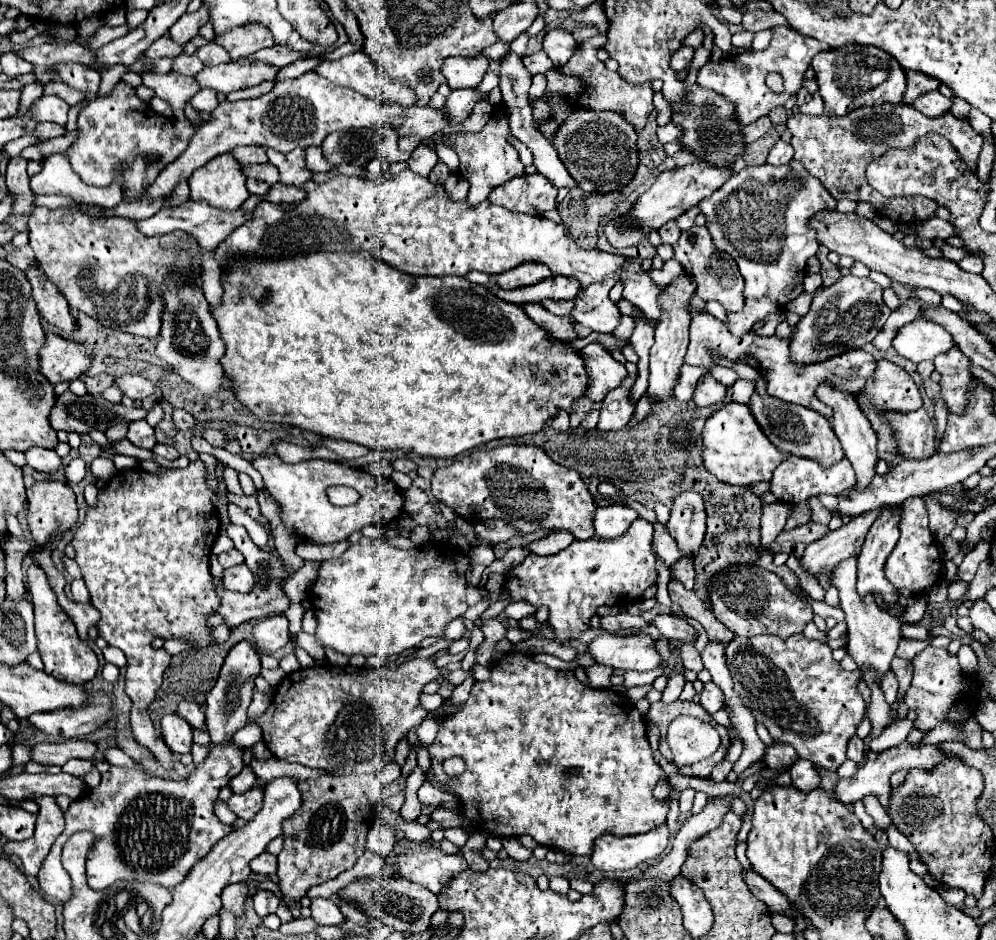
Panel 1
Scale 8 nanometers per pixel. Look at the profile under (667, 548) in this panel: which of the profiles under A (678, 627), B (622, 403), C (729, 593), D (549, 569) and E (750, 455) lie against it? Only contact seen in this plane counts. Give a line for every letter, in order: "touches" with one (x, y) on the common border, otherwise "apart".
A: apart
B: apart
C: apart
D: touches (652, 534)
E: apart

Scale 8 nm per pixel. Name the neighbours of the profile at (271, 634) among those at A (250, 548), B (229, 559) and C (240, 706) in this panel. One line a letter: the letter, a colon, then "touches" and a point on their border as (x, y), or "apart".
A: touches (271, 614)
B: apart
C: touches (255, 647)

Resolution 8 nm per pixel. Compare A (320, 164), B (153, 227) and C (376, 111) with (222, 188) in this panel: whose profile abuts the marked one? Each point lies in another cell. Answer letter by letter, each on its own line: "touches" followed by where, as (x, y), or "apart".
A: apart
B: touches (214, 207)
C: touches (207, 162)

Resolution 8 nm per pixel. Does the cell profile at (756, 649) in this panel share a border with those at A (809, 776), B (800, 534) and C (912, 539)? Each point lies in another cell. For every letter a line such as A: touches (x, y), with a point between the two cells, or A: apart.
A: touches (808, 759)
B: apart
C: apart

